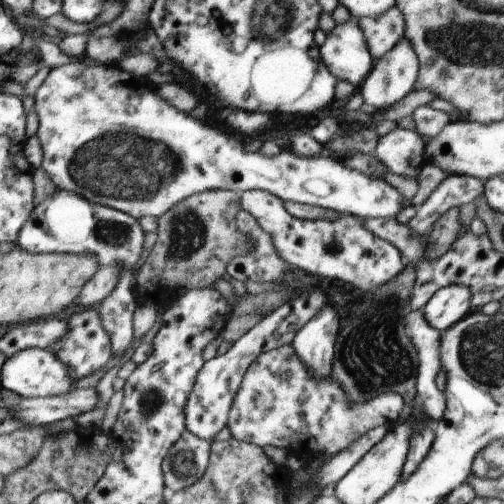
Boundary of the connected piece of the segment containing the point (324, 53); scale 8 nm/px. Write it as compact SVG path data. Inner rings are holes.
M356 17L336 25L326 35L324 44L317 47L316 54L330 74L354 84L356 88L361 86L373 68L374 59Z

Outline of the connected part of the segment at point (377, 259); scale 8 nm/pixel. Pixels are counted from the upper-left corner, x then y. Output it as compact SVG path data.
M246 190L240 194L240 208L246 212L250 212L258 226L265 230L272 236L274 248L278 252L280 258L284 258L288 264L306 270L308 275L314 275L319 278L336 278L336 280L344 280L344 282L352 282L356 288L360 290L376 290L378 286L394 280L402 270L404 270L405 259L402 257L401 252L390 242L374 236L362 222L364 218L360 216L352 216L352 214L340 214L338 220L330 222L324 218L316 218L316 220L296 218L292 216L284 208L284 200L274 196L271 192L266 190Z

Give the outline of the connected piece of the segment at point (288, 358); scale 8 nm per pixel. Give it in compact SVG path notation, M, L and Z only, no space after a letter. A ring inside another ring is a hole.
M284 344L276 350L263 352L250 364L242 378L240 388L232 400L226 427L232 438L240 440L240 442L255 444L261 449L266 446L278 446L292 454L312 455L314 452L318 452L318 454L334 456L344 448L348 448L354 440L358 440L368 430L372 430L376 426L392 427L402 410L404 410L404 398L395 392L380 394L368 402L352 404L336 380L332 380L332 377L326 378L326 380L312 378L308 374L308 368L296 356L292 344Z

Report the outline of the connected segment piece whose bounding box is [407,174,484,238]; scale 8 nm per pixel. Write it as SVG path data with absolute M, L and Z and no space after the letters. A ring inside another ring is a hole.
M448 176L430 196L417 206L416 214L408 222L408 228L418 236L427 237L433 224L452 207L474 203L484 193L484 183L471 176Z

